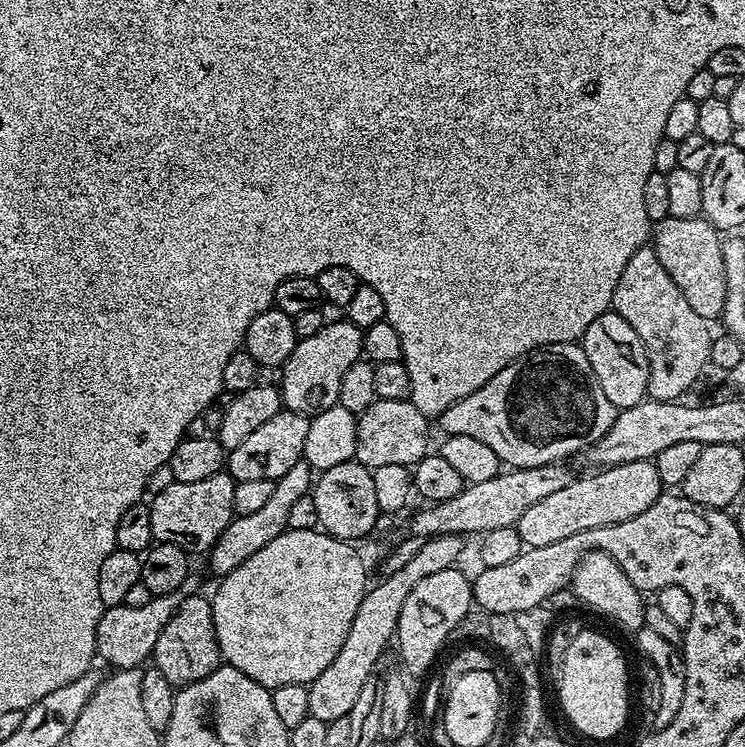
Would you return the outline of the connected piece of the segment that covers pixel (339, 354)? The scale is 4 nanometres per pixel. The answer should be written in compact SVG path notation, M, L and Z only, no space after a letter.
M346 318L325 322L318 334L310 338L297 339L293 353L283 367L279 369L280 398L283 407L306 417L314 417L330 407L339 405L338 386L342 386L342 377L354 362L361 359L364 350L364 334L361 328L354 326Z

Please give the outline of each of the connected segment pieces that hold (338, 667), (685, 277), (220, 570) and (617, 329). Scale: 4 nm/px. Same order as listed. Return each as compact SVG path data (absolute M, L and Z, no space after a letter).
M433 536L425 539L422 550L402 570L387 573L381 584L373 583L365 592L362 602L358 606L358 614L354 614L354 622L350 622L350 630L346 630L346 642L342 642L342 650L334 654L334 662L318 674L308 685L310 694L309 716L321 719L325 724L334 722L338 718L348 716L354 710L354 701L362 686L377 671L376 663L380 655L388 648L388 643L393 643L398 618L402 614L402 605L406 598L410 598L410 590L422 582L422 578L430 578L430 574L438 574L438 570L446 570L457 563L456 559L464 552L464 536Z
M669 215L655 225L654 247L662 270L674 278L674 286L682 290L682 298L690 302L694 314L709 322L719 321L726 306L726 266L722 262L724 245L718 229L700 216L674 218Z
M301 458L294 466L290 466L290 470L286 470L286 474L282 474L280 480L276 481L274 495L262 505L262 510L258 510L258 514L236 516L226 526L226 530L222 530L222 534L217 538L216 543L212 545L206 556L216 578L223 578L226 574L238 570L238 566L242 566L242 562L246 562L246 558L258 554L258 550L262 550L262 546L274 542L274 538L287 532L291 508L298 502L298 498L309 495L313 484L313 468Z
M611 310L594 318L594 322L586 326L582 347L586 362L590 362L590 370L594 370L594 378L598 378L598 387L617 410L644 403L648 394L650 362L646 346L642 346L642 338L638 338L634 326L630 326L626 318Z

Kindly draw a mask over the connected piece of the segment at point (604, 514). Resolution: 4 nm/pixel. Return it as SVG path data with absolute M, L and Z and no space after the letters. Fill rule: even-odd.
M652 460L626 462L591 474L593 476L584 476L581 480L580 477L574 478L570 486L542 498L542 502L530 506L530 510L522 514L514 527L525 549L550 546L579 532L626 522L626 518L634 518L634 514L650 510L662 494L658 470Z

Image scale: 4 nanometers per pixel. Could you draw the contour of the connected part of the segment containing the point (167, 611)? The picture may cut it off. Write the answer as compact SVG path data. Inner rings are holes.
M192 578L184 580L178 592L145 599L145 604L132 605L132 602L125 602L105 607L96 631L96 656L104 659L108 664L113 664L111 667L116 670L140 668L151 657L158 642L158 634L166 630L166 622L174 618L180 603L186 596L197 595L198 588L194 580Z

